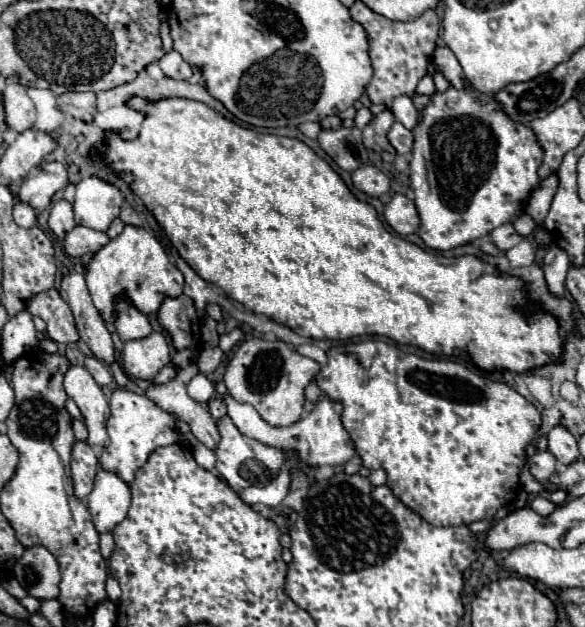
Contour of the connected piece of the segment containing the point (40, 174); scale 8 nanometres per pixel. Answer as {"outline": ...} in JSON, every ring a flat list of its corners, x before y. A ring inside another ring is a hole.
{"outline":[[53,163,53,173,45,171,43,165,39,165,23,181,19,189,19,199,23,203,29,203,37,211,45,211,47,205,51,203,53,193,57,193,65,185,67,185,67,171,61,163]]}

